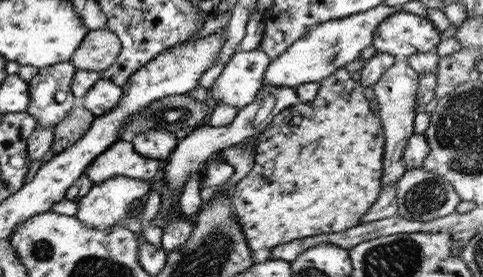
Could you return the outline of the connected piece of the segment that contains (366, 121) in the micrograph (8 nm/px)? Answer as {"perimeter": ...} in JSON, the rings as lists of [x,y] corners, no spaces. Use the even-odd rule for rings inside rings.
{"perimeter":[[[344,68],[338,69],[331,76],[327,76],[320,82],[321,87],[317,97],[313,102],[306,105],[298,104],[293,107],[283,110],[273,118],[267,128],[264,128],[260,133],[261,141],[256,148],[255,166],[253,169],[241,179],[235,186],[232,187],[233,194],[231,194],[231,211],[237,215],[241,229],[245,233],[247,245],[253,252],[260,248],[271,248],[279,246],[283,243],[293,241],[295,239],[307,238],[310,236],[317,236],[320,234],[337,233],[354,226],[359,225],[363,214],[375,204],[375,200],[381,194],[381,179],[383,179],[383,154],[385,152],[385,133],[383,130],[381,119],[375,115],[369,107],[369,100],[365,98],[364,87],[359,83],[354,74],[349,73]]]}

